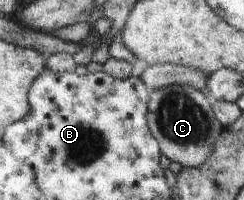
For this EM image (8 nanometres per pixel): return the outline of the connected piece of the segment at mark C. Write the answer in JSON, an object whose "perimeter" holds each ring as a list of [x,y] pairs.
{"perimeter":[[[184,84],[157,89],[150,94],[146,120],[148,130],[158,142],[160,154],[182,167],[200,166],[212,154],[216,136],[223,127],[214,118],[210,99],[202,90]]]}

